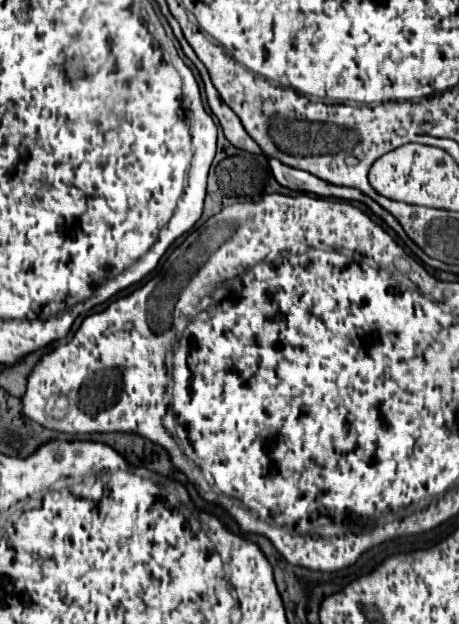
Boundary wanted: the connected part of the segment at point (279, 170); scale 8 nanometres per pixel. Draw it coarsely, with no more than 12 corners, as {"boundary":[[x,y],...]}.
{"boundary":[[270,161],[282,187],[374,205],[358,189],[330,185],[318,177]]}

